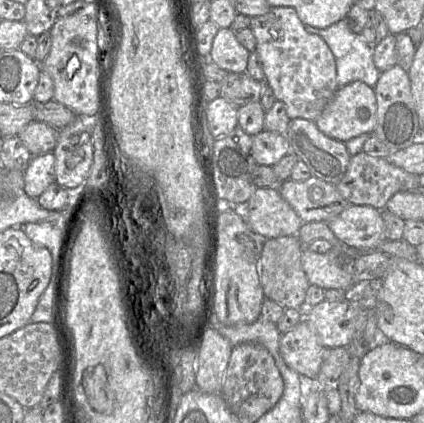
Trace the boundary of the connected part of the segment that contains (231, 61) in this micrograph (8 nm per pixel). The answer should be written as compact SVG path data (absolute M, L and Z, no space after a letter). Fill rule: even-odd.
M220 28L213 39L209 60L228 72L246 71L250 52L236 39L230 28Z

